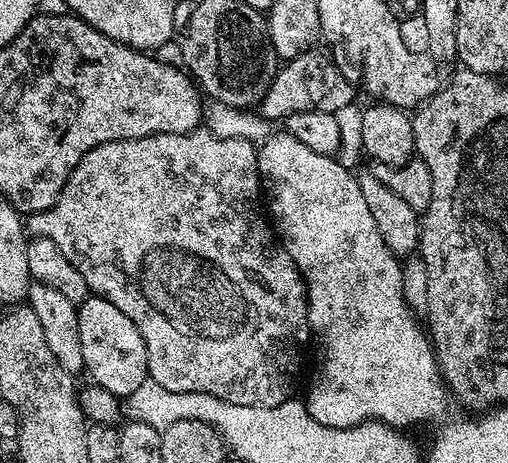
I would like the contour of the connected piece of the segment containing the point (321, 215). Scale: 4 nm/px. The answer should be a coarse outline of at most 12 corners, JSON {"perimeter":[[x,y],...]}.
{"perimeter":[[258,146],[308,288],[318,424],[408,428],[450,391],[355,173]]}

